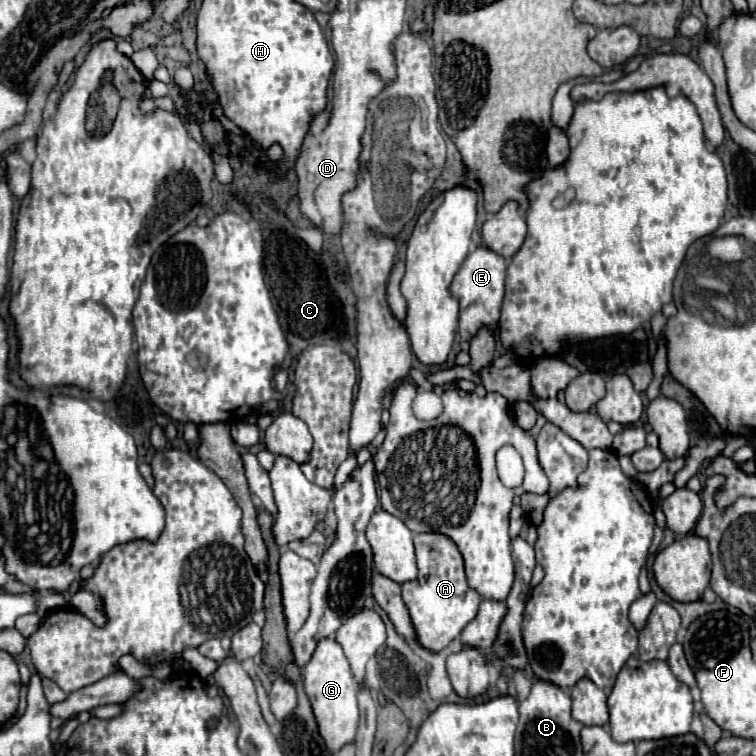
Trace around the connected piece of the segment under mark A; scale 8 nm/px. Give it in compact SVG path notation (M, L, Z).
M422 532L414 534L414 546L418 578L414 582L402 584L402 598L410 610L418 642L432 652L440 652L450 640L458 638L462 628L476 616L482 598L466 584L464 560L452 538L440 532Z

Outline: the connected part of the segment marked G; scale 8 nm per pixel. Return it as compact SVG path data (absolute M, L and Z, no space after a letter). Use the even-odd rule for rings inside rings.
M324 638L318 642L318 648L310 662L302 668L302 682L304 692L312 704L318 732L322 740L326 742L326 748L334 754L342 746L352 744L356 740L356 728L358 728L358 686L354 682L354 676L350 672L350 664L342 652L342 646L334 638Z

